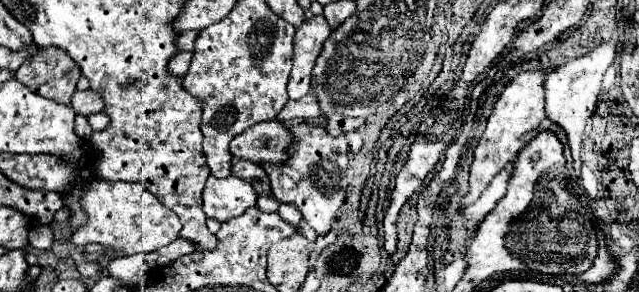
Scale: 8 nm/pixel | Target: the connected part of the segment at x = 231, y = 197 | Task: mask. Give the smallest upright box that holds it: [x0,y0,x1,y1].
[203,175,257,223]

